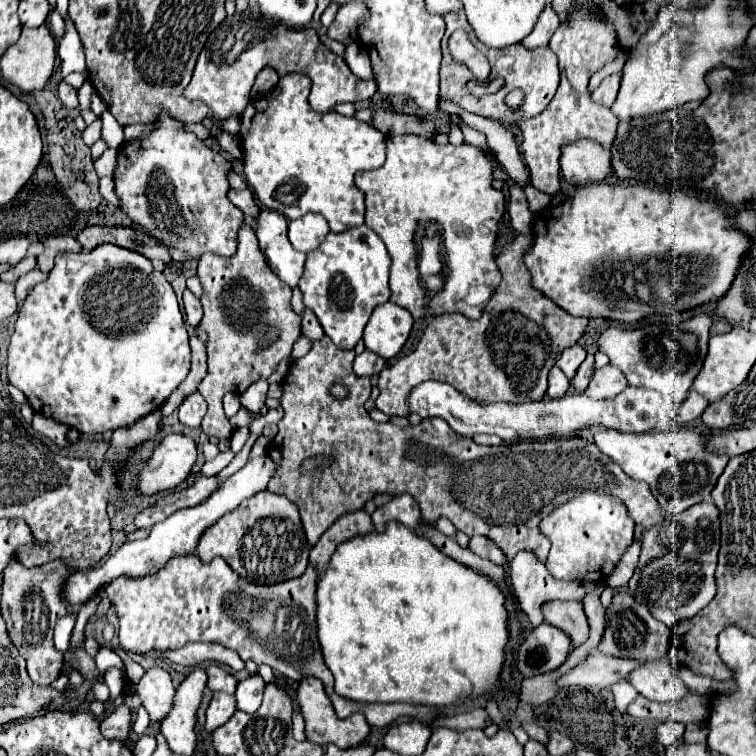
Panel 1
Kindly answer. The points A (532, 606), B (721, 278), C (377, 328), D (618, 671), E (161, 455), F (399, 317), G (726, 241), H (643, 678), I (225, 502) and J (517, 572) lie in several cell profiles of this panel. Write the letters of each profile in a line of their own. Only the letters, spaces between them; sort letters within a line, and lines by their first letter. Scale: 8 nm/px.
A J
B G
C F
D
E
H
I

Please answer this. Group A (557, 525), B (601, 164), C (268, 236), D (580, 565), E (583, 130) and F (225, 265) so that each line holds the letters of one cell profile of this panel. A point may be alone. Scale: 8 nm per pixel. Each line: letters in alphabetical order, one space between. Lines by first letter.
A D
B
C
E
F

